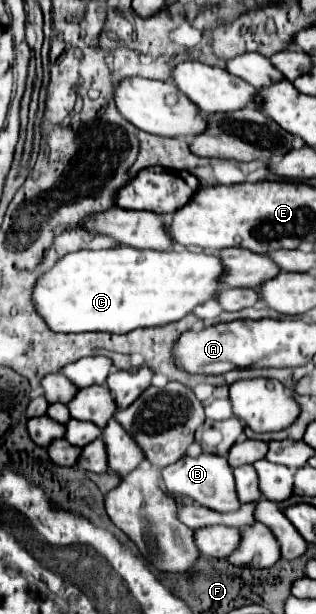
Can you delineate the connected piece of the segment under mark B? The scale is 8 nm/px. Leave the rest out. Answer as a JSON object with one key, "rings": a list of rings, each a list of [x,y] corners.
{"rings":[[[198,442],[192,443],[185,455],[174,465],[162,469],[162,479],[166,483],[168,493],[172,495],[186,495],[192,497],[196,503],[214,509],[214,511],[236,511],[240,501],[234,487],[232,467],[228,465],[228,459],[222,455],[206,453]]]}

